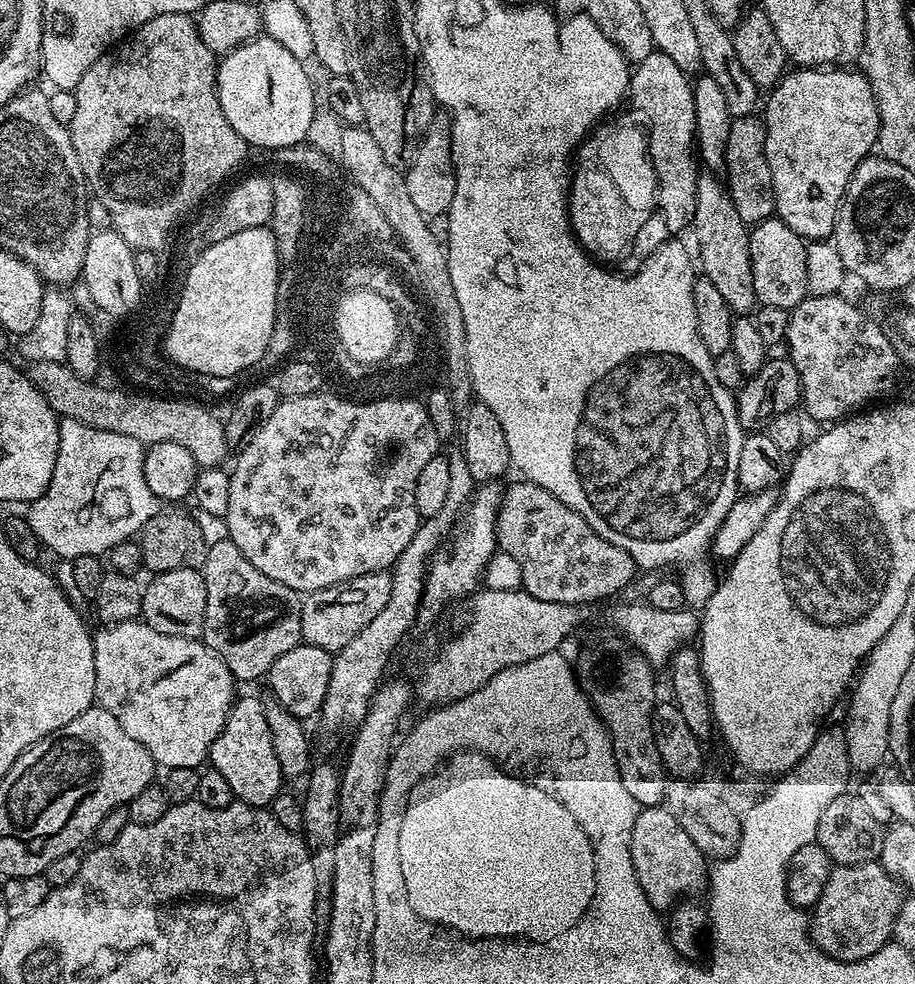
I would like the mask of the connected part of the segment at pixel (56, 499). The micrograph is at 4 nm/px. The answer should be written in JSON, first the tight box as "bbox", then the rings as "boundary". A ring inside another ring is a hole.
{"bbox":[26,418,162,562],"boundary":[[[74,418],[61,419],[58,458],[54,462],[50,486],[26,508],[26,518],[38,534],[41,545],[47,551],[49,548],[54,555],[61,556],[65,562],[71,562],[77,556],[103,557],[109,549],[135,537],[142,527],[142,518],[153,516],[162,508],[161,501],[157,500],[150,486],[146,486],[143,478],[128,480],[128,476],[141,475],[145,451],[145,445],[138,443],[134,438],[126,438],[126,434],[98,430]]]}

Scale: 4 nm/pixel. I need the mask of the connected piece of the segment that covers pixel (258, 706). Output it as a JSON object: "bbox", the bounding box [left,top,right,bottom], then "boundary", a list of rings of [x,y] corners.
{"bbox":[210,696,286,808],"boundary":[[[242,696],[233,699],[224,728],[218,738],[214,738],[210,764],[218,770],[218,774],[226,777],[226,782],[230,782],[230,790],[234,790],[239,803],[251,804],[254,808],[268,808],[282,791],[283,784],[280,783],[285,783],[286,777],[278,766],[274,742],[270,742],[264,700],[256,696]]]}

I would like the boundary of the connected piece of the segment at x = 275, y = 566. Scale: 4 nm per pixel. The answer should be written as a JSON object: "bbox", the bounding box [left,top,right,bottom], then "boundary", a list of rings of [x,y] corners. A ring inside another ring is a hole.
{"bbox":[223,395,441,594],"boundary":[[[306,395],[281,399],[274,414],[270,414],[270,418],[266,418],[266,422],[262,422],[239,449],[240,457],[236,465],[230,468],[230,507],[223,516],[228,527],[228,539],[234,542],[234,546],[238,546],[238,550],[242,550],[246,562],[250,562],[254,570],[262,570],[266,578],[274,578],[274,582],[282,582],[282,586],[290,586],[290,590],[301,594],[334,587],[362,575],[388,572],[402,550],[410,546],[410,538],[414,538],[420,529],[422,517],[418,514],[418,506],[414,506],[414,486],[418,486],[418,474],[422,474],[430,458],[438,455],[440,447],[441,438],[434,430],[434,422],[424,404],[388,403],[353,407],[327,397]]]}

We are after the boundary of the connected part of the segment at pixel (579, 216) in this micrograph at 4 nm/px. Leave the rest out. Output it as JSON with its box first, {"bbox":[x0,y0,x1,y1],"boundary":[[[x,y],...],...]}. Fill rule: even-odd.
{"bbox":[568,128,658,262],"boundary":[[[602,128],[593,131],[578,149],[574,171],[570,176],[568,215],[576,239],[589,256],[600,262],[608,262],[604,260],[619,262],[630,254],[634,238],[637,237],[642,224],[657,211],[658,181],[648,153],[648,138],[641,129],[640,133],[636,128]]]}

